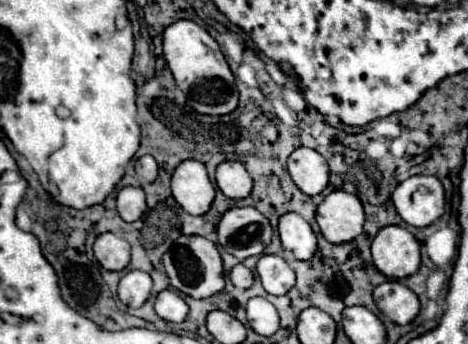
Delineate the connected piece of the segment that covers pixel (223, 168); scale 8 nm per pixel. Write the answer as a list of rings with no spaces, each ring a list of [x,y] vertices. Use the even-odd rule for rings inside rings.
[[[224,160],[216,168],[216,186],[228,198],[246,198],[252,190],[252,178],[246,168],[236,160]]]

